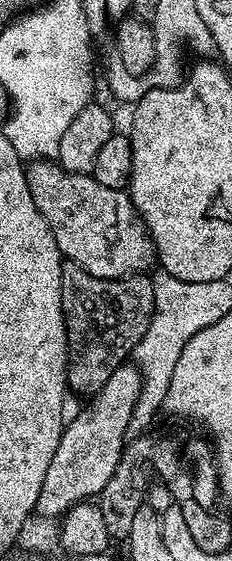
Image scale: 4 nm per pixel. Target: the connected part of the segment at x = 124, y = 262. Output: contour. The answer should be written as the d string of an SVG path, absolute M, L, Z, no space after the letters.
M51 159L34 160L26 168L26 172L33 205L39 210L41 217L45 217L64 260L76 263L78 267L85 269L85 273L102 279L128 279L130 275L150 272L156 266L155 242L151 240L151 234L147 232L137 209L131 204L131 196L126 190L105 189L105 185L101 185L89 173L66 171Z

